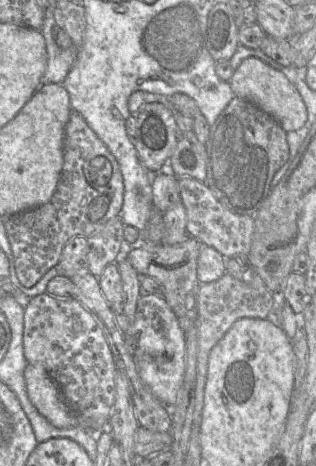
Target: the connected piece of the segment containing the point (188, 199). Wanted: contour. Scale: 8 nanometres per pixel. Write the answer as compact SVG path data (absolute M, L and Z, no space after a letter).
M184 176L178 178L180 199L186 211L186 231L189 236L198 240L202 245L216 249L223 257L248 256L254 233L254 218L250 215L240 215L228 210L214 196L205 182L198 181L192 177Z

